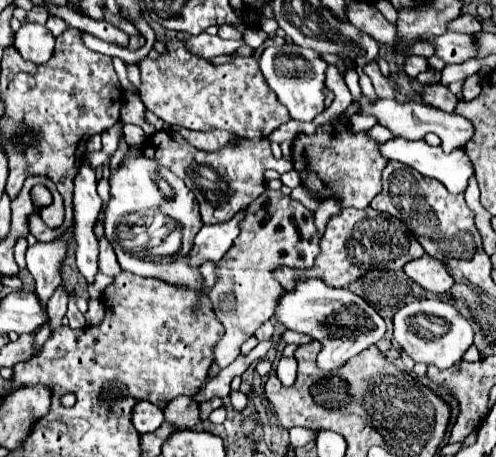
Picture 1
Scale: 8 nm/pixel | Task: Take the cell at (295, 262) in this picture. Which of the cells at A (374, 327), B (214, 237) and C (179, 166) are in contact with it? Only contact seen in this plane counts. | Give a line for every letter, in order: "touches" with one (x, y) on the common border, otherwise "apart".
A: touches (277, 305)
B: touches (233, 239)
C: touches (255, 198)

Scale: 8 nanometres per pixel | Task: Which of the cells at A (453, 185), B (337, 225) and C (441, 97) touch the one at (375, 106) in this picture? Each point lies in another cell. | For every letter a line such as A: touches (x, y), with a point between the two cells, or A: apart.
A: touches (410, 139)
B: apart
C: touches (433, 106)

